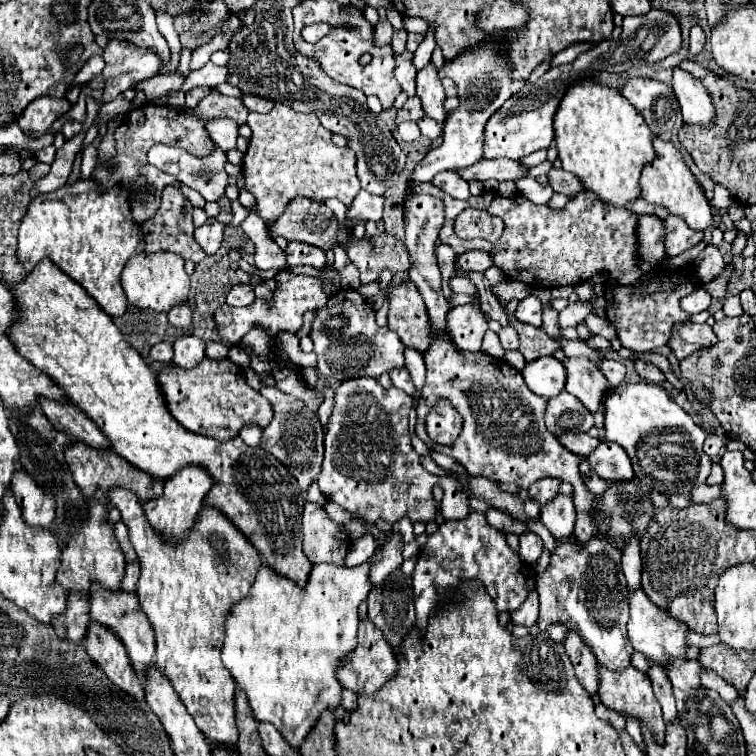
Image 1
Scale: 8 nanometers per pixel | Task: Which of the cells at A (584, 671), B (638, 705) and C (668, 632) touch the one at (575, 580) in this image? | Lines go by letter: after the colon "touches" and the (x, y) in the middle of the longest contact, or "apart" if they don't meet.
A: touches (586, 644)
B: touches (614, 670)
C: touches (626, 624)

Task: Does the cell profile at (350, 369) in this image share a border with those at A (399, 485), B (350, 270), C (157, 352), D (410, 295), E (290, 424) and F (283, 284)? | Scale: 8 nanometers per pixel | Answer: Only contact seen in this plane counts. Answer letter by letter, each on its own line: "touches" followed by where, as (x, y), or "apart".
A: touches (359, 377)
B: touches (349, 288)
C: apart
D: touches (397, 334)
E: apart
F: touches (323, 306)

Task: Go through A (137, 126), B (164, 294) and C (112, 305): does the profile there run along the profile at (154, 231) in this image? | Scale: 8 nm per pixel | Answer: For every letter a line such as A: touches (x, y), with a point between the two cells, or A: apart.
A: touches (160, 200)
B: touches (167, 252)
C: touches (143, 238)

